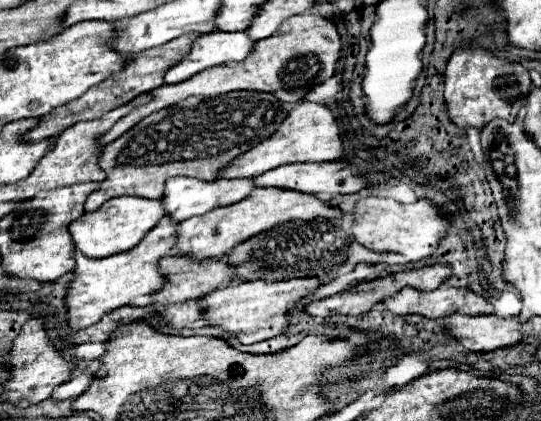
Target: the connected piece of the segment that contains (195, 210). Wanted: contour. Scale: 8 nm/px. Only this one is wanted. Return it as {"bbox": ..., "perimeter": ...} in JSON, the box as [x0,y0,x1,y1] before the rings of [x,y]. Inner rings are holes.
{"bbox":[163,177,255,221],"perimeter":[[[171,177],[167,181],[163,201],[165,201],[165,211],[169,217],[175,221],[185,221],[193,215],[203,215],[215,207],[225,207],[241,201],[255,189],[253,177],[241,177],[241,179],[215,179],[215,181],[199,181],[195,177]]]}

